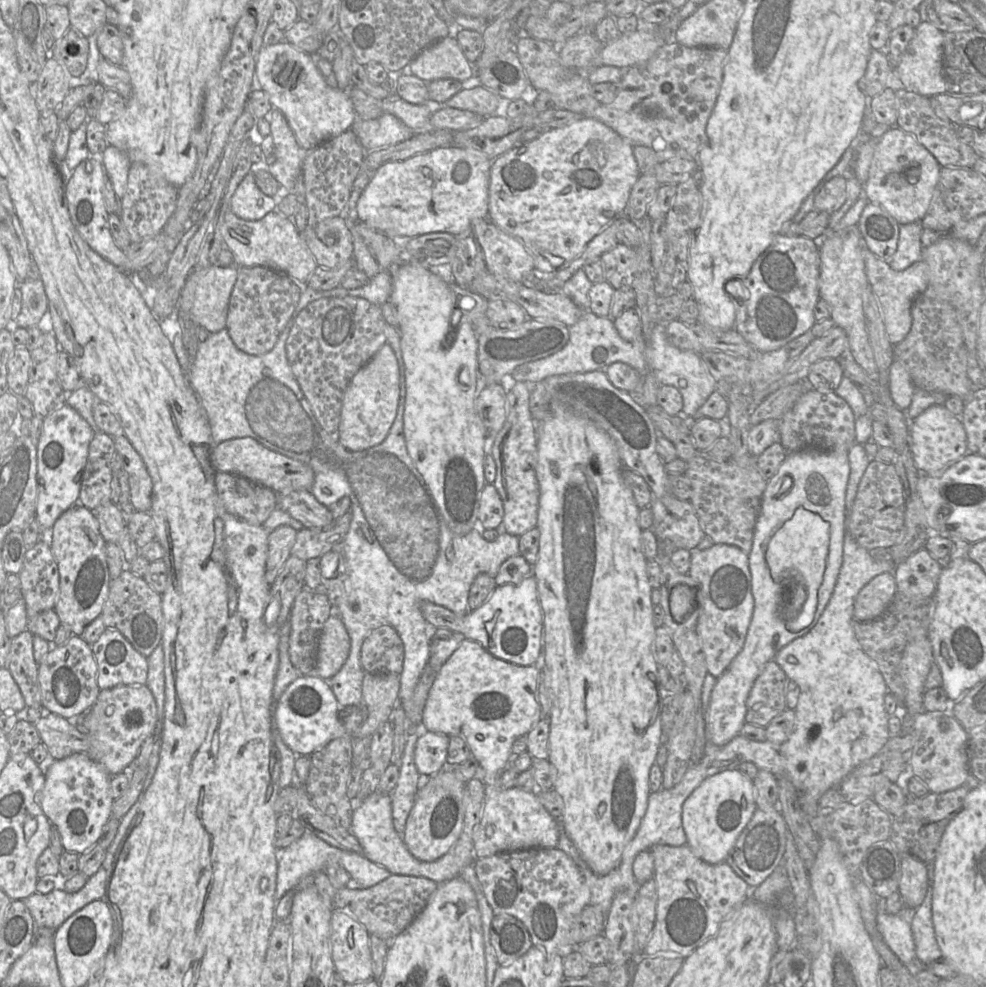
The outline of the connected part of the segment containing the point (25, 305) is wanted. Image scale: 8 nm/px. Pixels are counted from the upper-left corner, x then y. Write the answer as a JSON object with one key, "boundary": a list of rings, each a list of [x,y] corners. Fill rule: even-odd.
{"boundary":[[[33,261],[33,273],[18,284],[22,293],[21,311],[12,326],[29,328],[37,326],[49,310],[49,301],[42,279],[36,273]]]}

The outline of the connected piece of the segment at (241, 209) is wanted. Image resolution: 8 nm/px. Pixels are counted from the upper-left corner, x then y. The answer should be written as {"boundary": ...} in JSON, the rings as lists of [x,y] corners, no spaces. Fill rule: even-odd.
{"boundary":[[[252,171],[242,179],[231,198],[230,210],[244,220],[260,220],[276,210],[271,196],[265,195],[256,185]]]}

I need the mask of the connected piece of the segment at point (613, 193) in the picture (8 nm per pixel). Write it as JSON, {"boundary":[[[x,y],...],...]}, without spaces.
{"boundary":[[[584,116],[569,125],[546,129],[537,138],[492,161],[488,217],[525,247],[536,270],[556,272],[567,267],[597,234],[624,215],[631,189],[640,174],[633,146],[603,122]]]}

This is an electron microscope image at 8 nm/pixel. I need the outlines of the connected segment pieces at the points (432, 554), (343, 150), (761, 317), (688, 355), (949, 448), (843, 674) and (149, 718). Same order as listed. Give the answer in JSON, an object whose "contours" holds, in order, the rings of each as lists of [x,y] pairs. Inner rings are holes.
{"contours":[[[[351,227],[351,232],[354,267],[366,274],[369,278],[368,282],[353,289],[344,289],[339,286],[327,291],[316,291],[302,284],[301,295],[291,319],[280,333],[274,347],[267,353],[251,355],[241,351],[234,344],[226,328],[212,333],[208,339],[200,342],[192,363],[183,344],[182,331],[177,332],[173,347],[184,374],[189,369],[190,385],[206,411],[215,445],[233,438],[251,437],[274,452],[309,465],[314,472],[310,492],[317,500],[321,500],[321,504],[325,507],[328,508],[345,496],[350,498],[351,521],[342,540],[342,554],[345,561],[343,595],[338,608],[333,606],[331,608],[331,615],[339,616],[346,628],[350,639],[350,650],[339,671],[325,681],[330,685],[342,709],[346,706],[361,706],[363,704],[362,682],[366,674],[360,662],[364,638],[371,630],[382,625],[390,625],[397,631],[404,646],[399,703],[410,724],[422,725],[426,700],[438,672],[461,642],[467,638],[459,632],[453,632],[448,639],[436,637],[437,627],[425,620],[420,610],[421,602],[431,601],[458,614],[472,611],[468,606],[468,596],[473,580],[480,573],[495,577],[500,565],[507,558],[519,555],[519,538],[504,532],[498,534],[494,540],[487,541],[475,529],[465,535],[457,535],[447,527],[429,488],[406,449],[403,432],[406,394],[404,371],[401,375],[401,370],[399,370],[399,400],[396,415],[381,443],[361,451],[349,451],[339,443],[338,436],[327,433],[316,420],[287,359],[286,340],[295,318],[310,302],[320,298],[353,296],[382,306],[389,300],[392,291],[391,275],[380,267],[360,234],[353,227]]],[[[349,129],[307,151],[302,165],[304,197],[308,210],[307,225],[313,226],[336,216],[345,218],[353,184],[362,170],[365,156],[365,150],[358,137]]],[[[777,234],[772,243],[758,256],[758,258],[753,263],[749,273],[745,277],[739,277],[732,279],[734,280],[734,283],[736,283],[740,279],[741,287],[738,287],[741,289],[741,296],[737,298],[736,296],[733,296],[735,298],[735,309],[736,309],[736,316],[735,316],[735,323],[734,323],[734,329],[740,333],[743,338],[754,347],[754,349],[757,352],[770,352],[777,350],[784,345],[786,345],[791,340],[801,336],[805,332],[809,331],[814,323],[816,322],[814,315],[813,315],[813,309],[819,299],[819,290],[818,290],[818,281],[819,281],[819,242],[815,241],[813,239],[804,237],[804,236],[787,236],[784,234]]],[[[584,311],[580,319],[569,327],[569,340],[561,350],[546,358],[518,366],[511,376],[516,381],[537,383],[554,375],[605,371],[607,366],[620,361],[639,373],[650,371],[660,385],[674,386],[682,396],[683,408],[680,415],[691,421],[701,418],[697,417],[697,411],[715,391],[716,380],[699,354],[681,350],[667,340],[665,324],[656,323],[649,340],[637,335],[633,341],[626,341],[620,337],[611,317],[599,317],[591,311]]],[[[935,405],[910,423],[911,450],[916,468],[930,475],[944,471],[967,452],[967,434],[960,418],[953,416],[944,405]]],[[[846,531],[842,565],[827,606],[815,626],[784,646],[773,660],[800,688],[794,709],[795,725],[787,741],[776,744],[768,740],[754,740],[739,733],[728,743],[718,745],[708,738],[703,757],[698,763],[691,764],[676,786],[651,792],[647,811],[635,836],[625,847],[619,865],[606,875],[592,871],[567,835],[563,820],[557,820],[557,848],[565,852],[583,874],[591,892],[589,905],[599,906],[608,913],[614,896],[638,883],[633,873],[633,862],[641,851],[655,845],[687,844],[682,824],[683,804],[706,778],[728,769],[738,769],[745,761],[754,762],[759,769],[767,770],[776,777],[787,778],[798,792],[802,810],[808,818],[815,818],[818,816],[820,797],[885,746],[890,737],[889,715],[885,710],[888,688],[876,662],[864,652],[856,637],[854,602],[869,581],[881,573],[893,572],[895,567],[888,549],[869,552]]],[[[122,685],[100,690],[85,717],[73,724],[89,739],[87,755],[112,777],[124,772],[137,757],[143,742],[154,732],[156,722],[157,705],[150,689],[146,685]]]]}

